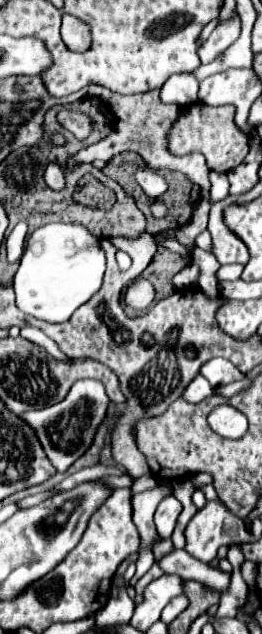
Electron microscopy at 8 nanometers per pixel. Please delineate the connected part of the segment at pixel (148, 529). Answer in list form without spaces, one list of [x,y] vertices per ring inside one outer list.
[[[155,487],[155,489],[147,489],[143,493],[133,493],[133,523],[139,529],[141,535],[141,547],[153,547],[157,535],[155,523],[153,523],[153,513],[157,509],[157,503],[167,497],[167,489],[163,491],[163,487]]]

